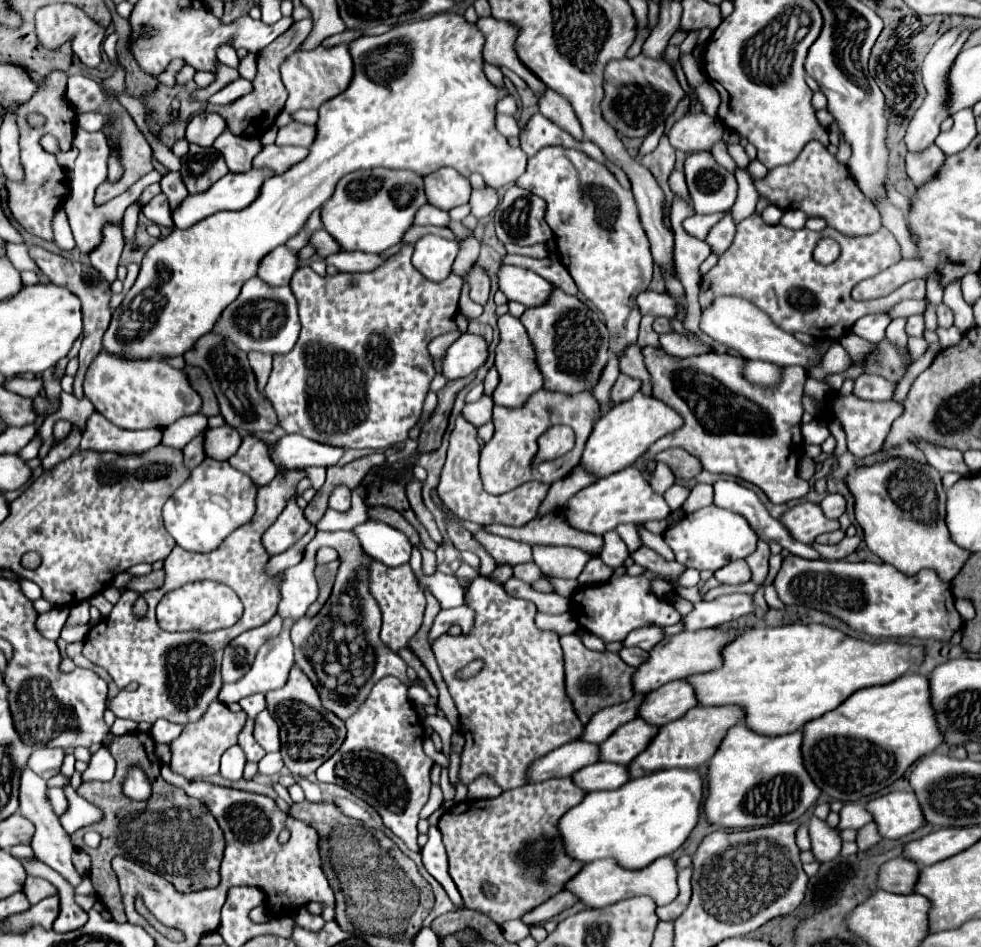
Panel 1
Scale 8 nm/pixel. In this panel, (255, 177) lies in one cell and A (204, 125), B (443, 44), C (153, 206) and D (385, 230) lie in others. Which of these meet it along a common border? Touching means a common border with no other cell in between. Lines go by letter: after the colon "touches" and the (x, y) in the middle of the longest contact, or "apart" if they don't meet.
A: apart
B: touches (225, 210)
C: touches (171, 218)
D: apart

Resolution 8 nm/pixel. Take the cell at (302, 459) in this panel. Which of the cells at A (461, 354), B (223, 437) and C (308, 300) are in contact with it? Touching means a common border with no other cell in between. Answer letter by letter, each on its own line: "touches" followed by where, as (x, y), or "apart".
A: apart
B: apart
C: touches (317, 441)

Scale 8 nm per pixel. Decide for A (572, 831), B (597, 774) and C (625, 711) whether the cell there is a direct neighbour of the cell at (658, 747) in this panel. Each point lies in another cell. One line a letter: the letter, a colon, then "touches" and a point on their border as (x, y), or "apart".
A: touches (666, 769)
B: touches (627, 772)
C: apart

